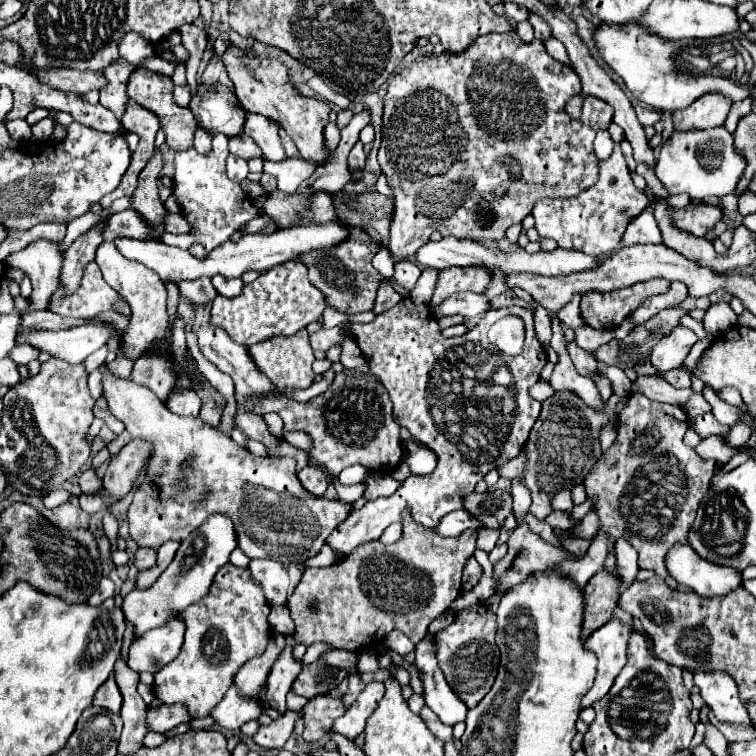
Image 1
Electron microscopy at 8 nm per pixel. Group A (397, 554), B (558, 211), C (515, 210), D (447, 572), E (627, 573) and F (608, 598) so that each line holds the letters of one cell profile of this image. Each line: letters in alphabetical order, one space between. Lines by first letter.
A D
B
C
E
F

